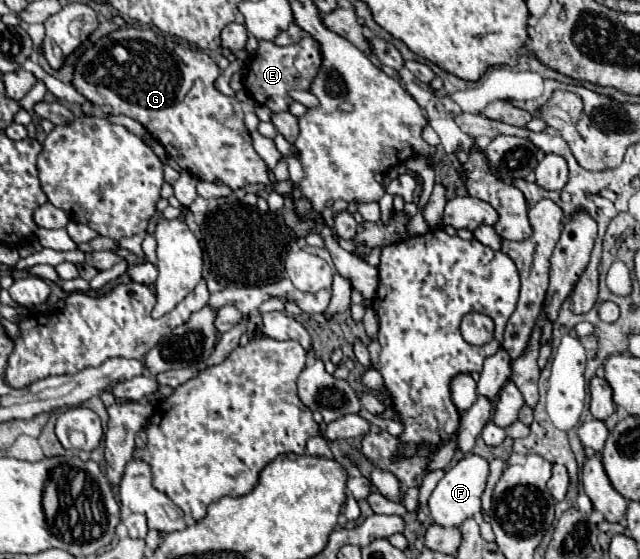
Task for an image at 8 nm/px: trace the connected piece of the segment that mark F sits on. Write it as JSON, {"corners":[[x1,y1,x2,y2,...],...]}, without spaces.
{"corners":[[465,454,455,466,445,470,445,476,439,480,437,488,429,496,429,514,431,520,443,528,459,528,467,518,473,518,481,512,481,494,489,476,489,462,475,454]]}

